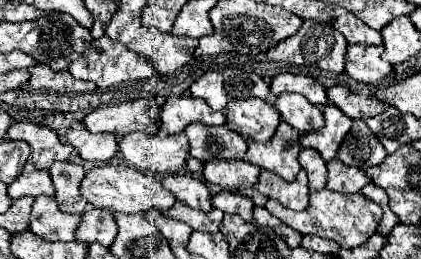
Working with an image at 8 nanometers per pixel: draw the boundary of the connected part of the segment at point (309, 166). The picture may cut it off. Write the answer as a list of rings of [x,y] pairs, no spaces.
[[[302,149],[298,155],[300,167],[308,173],[308,187],[310,191],[324,189],[326,185],[326,163],[314,149]]]

